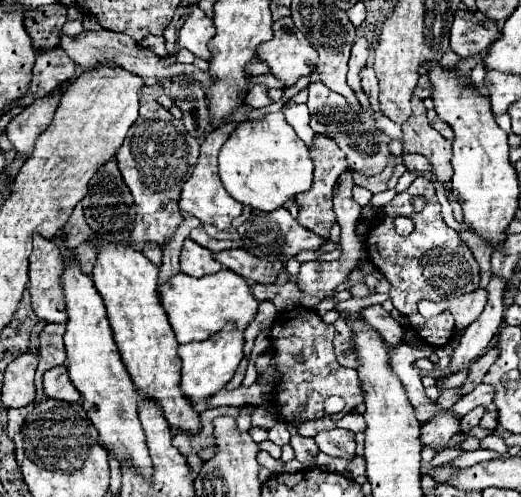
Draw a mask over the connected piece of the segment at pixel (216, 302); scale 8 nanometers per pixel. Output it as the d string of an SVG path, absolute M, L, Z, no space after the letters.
M222 269L214 275L206 275L200 279L178 273L170 277L164 285L158 285L158 297L162 301L162 307L166 309L168 321L180 345L192 339L194 341L208 339L210 335L218 333L226 321L236 321L238 329L244 331L248 323L254 319L258 309L258 301L252 297L248 281L228 269Z

